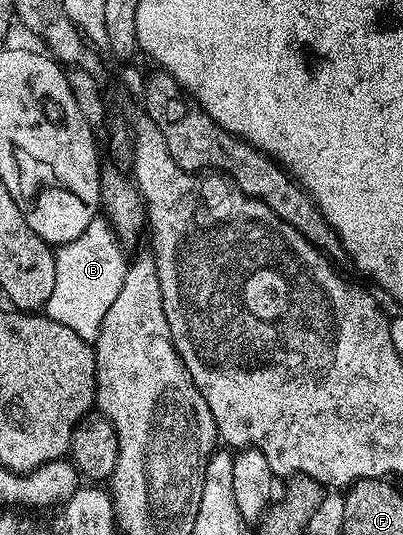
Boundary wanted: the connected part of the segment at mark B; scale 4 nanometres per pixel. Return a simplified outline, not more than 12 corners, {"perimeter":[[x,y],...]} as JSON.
{"perimeter":[[106,215],[55,251],[45,314],[94,344],[129,259]]}

